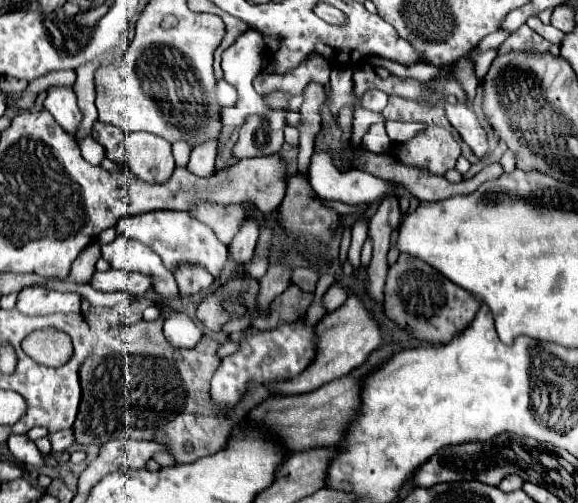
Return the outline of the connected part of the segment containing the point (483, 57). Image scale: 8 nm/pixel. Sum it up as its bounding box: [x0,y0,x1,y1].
[465,48,497,82]

